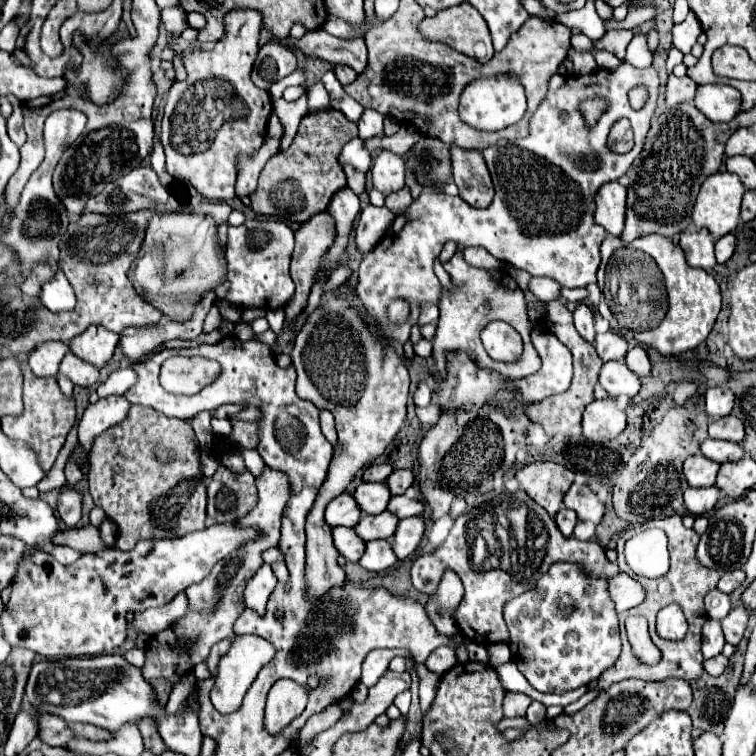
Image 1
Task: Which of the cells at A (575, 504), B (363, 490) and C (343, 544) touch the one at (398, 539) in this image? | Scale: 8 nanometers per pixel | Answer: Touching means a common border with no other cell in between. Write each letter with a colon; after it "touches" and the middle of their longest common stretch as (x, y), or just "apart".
A: apart
B: apart
C: apart

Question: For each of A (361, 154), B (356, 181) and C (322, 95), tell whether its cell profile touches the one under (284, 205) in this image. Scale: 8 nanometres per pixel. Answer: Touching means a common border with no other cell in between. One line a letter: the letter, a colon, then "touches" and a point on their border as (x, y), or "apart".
A: touches (341, 149)
B: touches (345, 175)
C: touches (319, 110)

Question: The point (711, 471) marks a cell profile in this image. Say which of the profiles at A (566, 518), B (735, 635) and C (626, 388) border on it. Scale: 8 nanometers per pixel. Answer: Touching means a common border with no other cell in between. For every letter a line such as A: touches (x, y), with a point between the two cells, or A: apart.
A: apart
B: apart
C: apart

